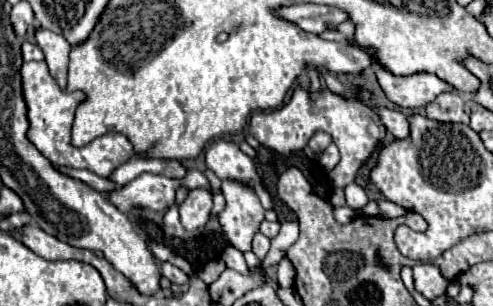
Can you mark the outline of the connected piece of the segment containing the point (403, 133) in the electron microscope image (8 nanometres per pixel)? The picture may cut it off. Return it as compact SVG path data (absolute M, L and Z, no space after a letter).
M378 108L378 114L380 114L388 134L392 134L392 138L406 140L410 136L410 122L402 112L388 110L388 108Z

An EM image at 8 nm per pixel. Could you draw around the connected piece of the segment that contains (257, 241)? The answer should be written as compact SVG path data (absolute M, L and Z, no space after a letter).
M256 234L254 236L254 240L252 240L252 252L260 258L260 260L264 260L264 256L268 254L268 250L270 250L270 240L264 236L264 234Z

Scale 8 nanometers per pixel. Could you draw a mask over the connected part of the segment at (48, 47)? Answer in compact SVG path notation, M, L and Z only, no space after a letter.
M36 30L36 42L46 56L48 70L52 78L58 82L62 90L66 90L66 70L68 70L68 54L72 46L66 42L64 36L52 30Z

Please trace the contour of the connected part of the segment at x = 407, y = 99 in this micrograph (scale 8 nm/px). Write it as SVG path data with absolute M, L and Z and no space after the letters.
M366 48L366 52L372 58L370 68L376 74L384 94L388 96L388 100L402 108L422 108L428 102L432 102L432 98L436 98L440 92L452 92L452 88L434 74L422 72L410 76L396 76L376 60L374 48Z

